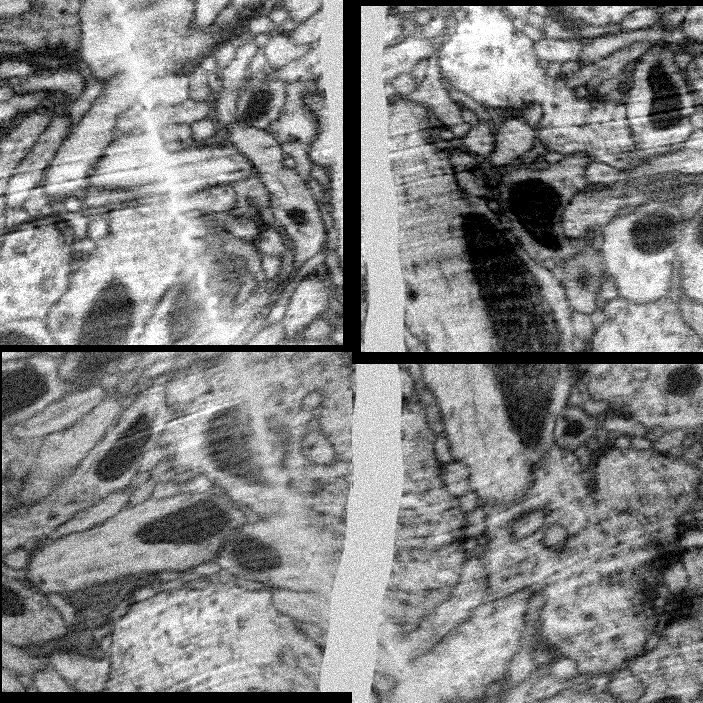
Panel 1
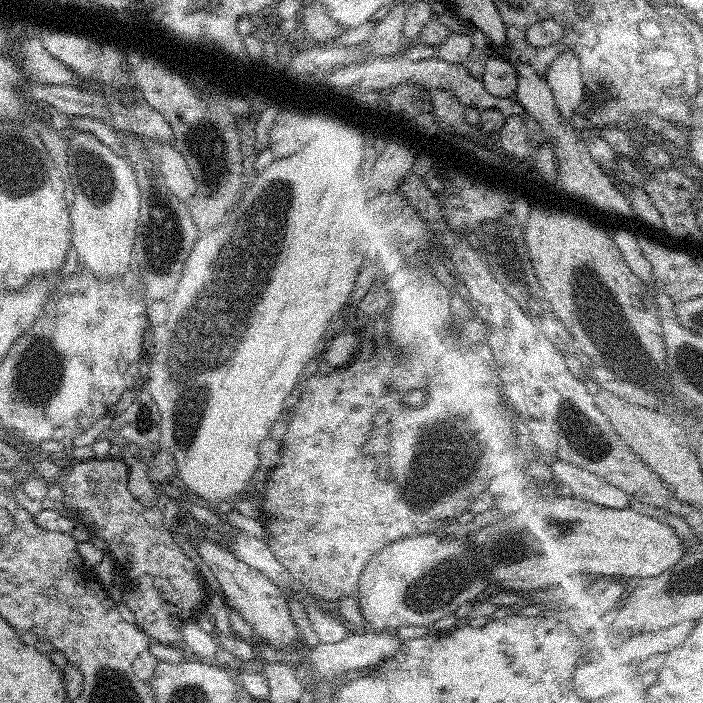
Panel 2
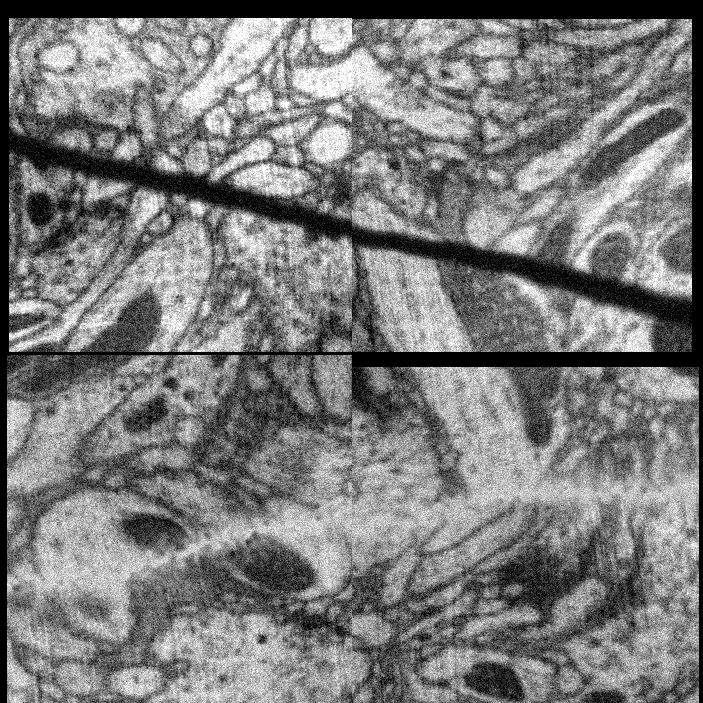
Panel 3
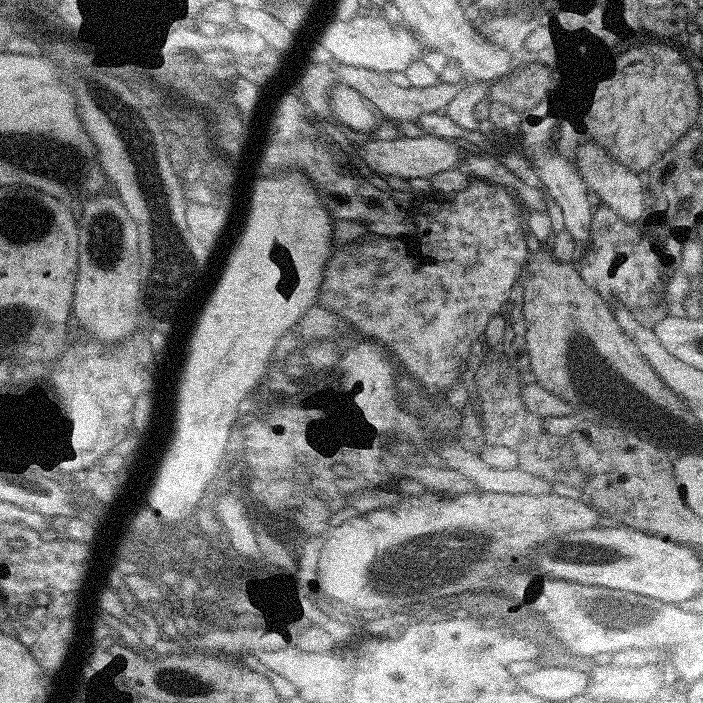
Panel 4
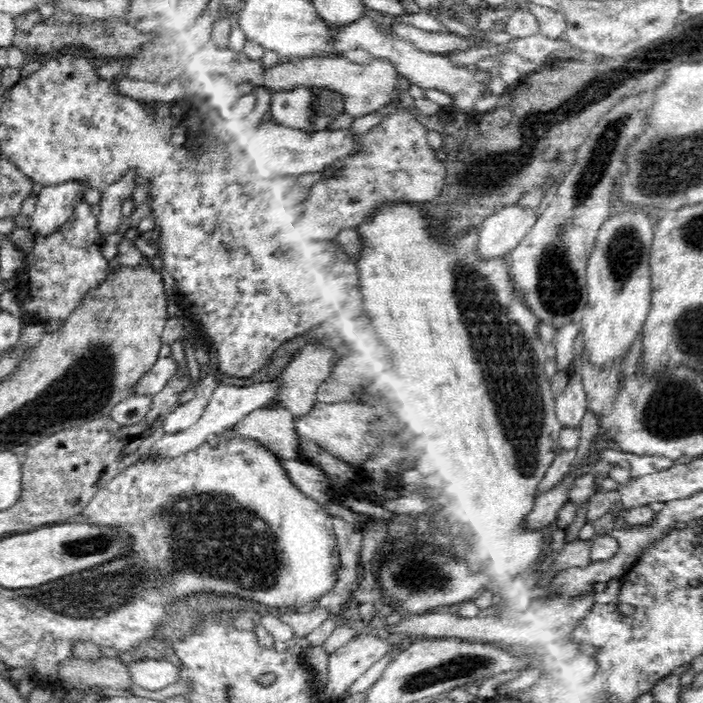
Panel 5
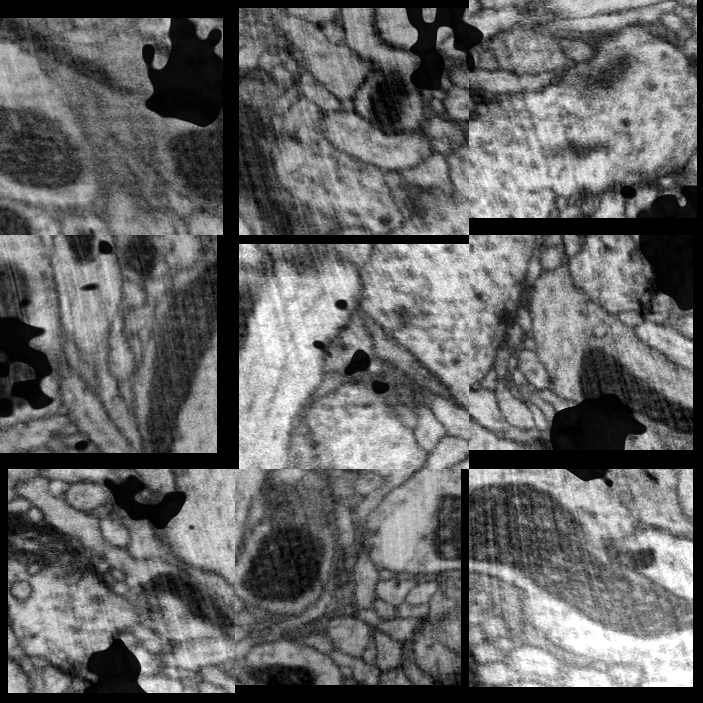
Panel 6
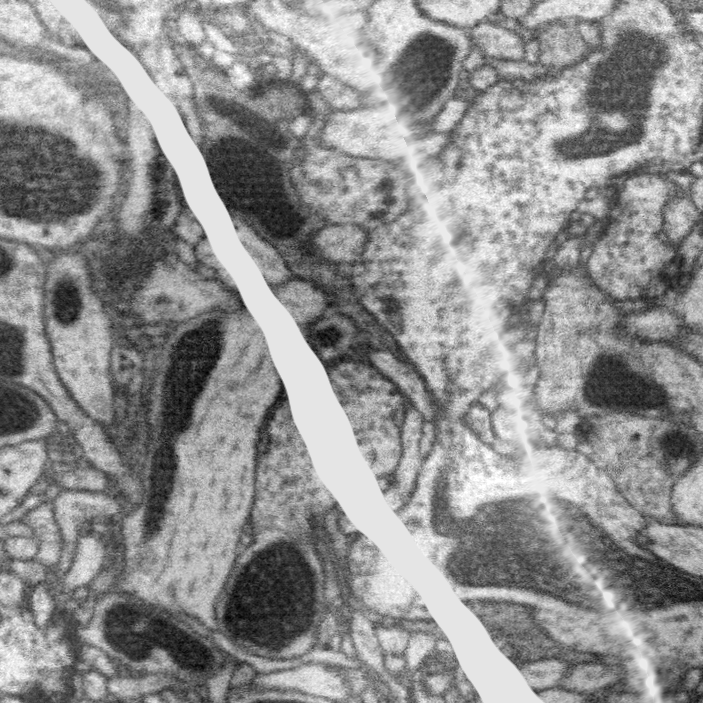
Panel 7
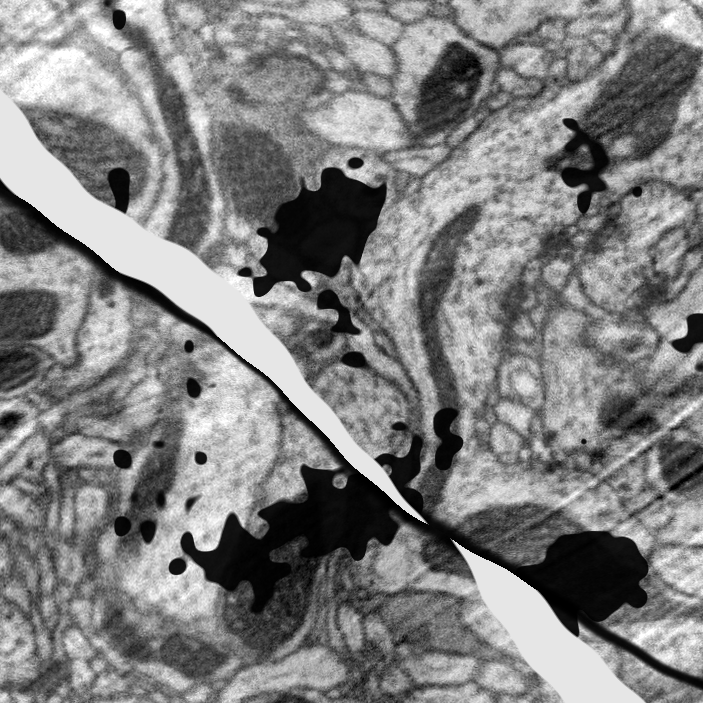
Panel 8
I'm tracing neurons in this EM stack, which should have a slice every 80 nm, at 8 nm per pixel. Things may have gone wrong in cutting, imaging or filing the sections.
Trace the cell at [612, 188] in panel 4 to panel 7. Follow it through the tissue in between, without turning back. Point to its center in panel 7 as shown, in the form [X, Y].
[680, 217]

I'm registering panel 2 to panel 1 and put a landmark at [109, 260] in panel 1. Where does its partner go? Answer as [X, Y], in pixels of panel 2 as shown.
[589, 232]

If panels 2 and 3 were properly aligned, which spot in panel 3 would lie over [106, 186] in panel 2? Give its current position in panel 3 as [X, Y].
[603, 257]

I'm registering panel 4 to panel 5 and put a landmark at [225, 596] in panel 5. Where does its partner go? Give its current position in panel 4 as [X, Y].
[445, 602]

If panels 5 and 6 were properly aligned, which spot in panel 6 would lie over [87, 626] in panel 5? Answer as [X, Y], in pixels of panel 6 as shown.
[634, 643]

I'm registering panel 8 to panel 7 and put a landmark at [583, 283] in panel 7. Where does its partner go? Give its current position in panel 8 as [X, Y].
[575, 297]

